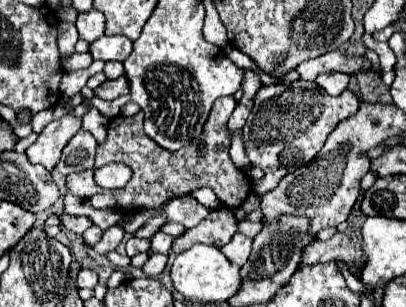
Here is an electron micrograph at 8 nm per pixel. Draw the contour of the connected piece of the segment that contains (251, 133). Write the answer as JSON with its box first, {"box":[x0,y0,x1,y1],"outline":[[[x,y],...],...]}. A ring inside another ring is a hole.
{"box":[243,80,359,196],"outline":[[[305,80],[261,86],[253,98],[253,110],[247,118],[247,124],[243,126],[245,154],[253,166],[265,172],[263,180],[253,182],[253,190],[261,196],[263,192],[273,190],[285,174],[313,160],[335,126],[347,116],[353,116],[357,108],[359,100],[351,90],[331,96],[325,90],[319,90],[315,82]]]}

